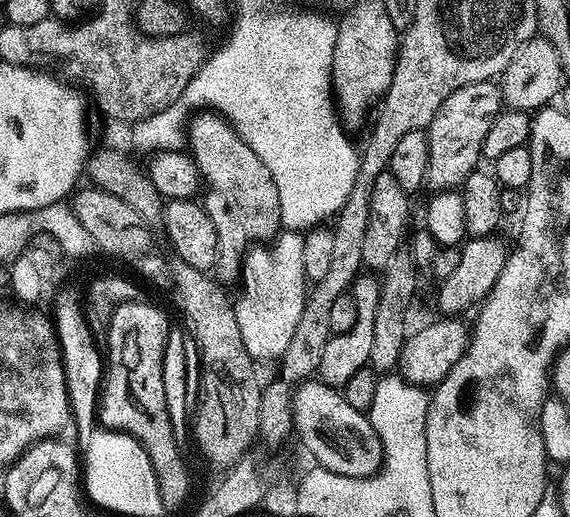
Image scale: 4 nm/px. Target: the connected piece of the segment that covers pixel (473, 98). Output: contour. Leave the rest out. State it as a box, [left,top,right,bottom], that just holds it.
[425,81,501,192]

